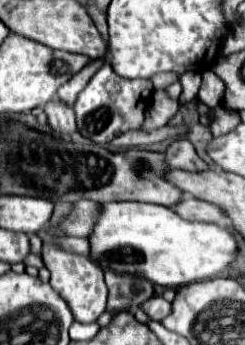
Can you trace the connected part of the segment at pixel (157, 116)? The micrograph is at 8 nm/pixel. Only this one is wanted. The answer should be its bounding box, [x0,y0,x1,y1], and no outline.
[144,90,178,130]

